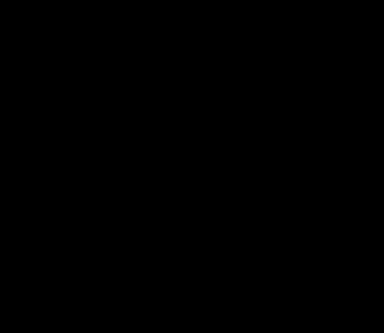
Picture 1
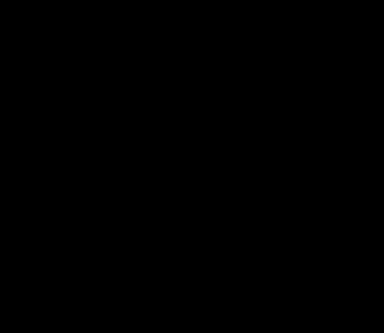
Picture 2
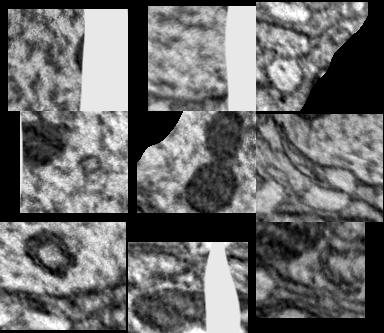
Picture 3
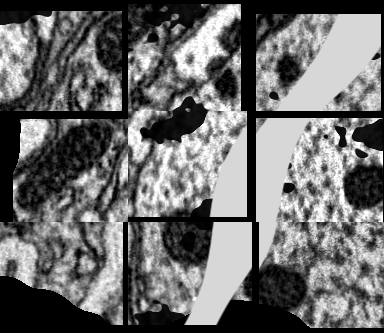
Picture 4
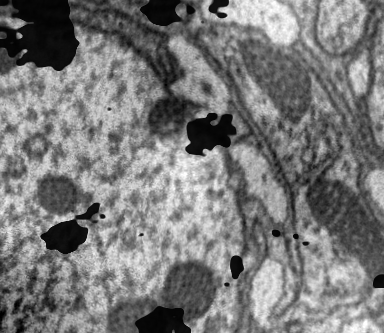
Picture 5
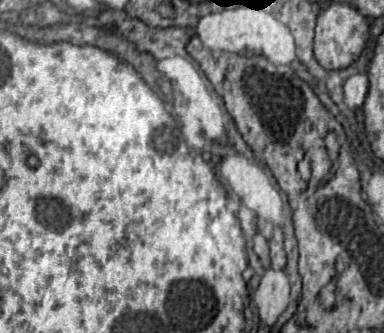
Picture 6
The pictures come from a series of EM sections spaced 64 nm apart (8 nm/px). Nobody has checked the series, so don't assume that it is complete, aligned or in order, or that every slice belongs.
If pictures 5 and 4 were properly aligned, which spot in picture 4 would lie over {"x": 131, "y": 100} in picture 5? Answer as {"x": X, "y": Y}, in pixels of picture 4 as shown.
{"x": 271, "y": 80}

